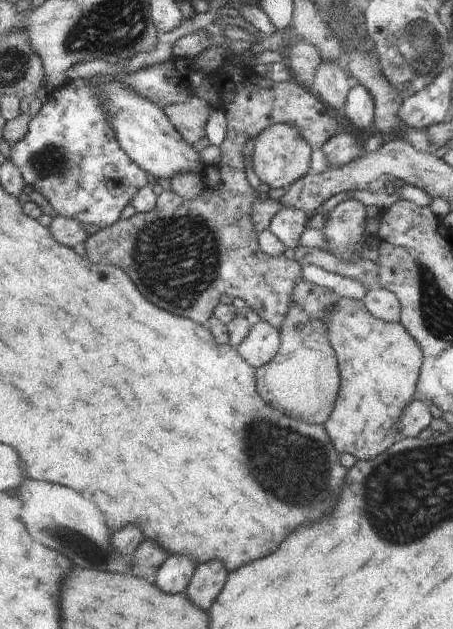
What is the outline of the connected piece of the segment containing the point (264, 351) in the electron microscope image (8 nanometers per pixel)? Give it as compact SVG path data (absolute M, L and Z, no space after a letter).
M260 320L237 347L238 353L256 369L268 365L278 355L281 333L271 323Z

